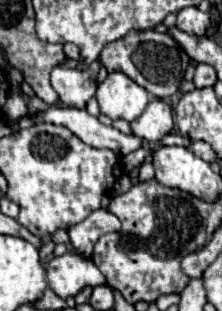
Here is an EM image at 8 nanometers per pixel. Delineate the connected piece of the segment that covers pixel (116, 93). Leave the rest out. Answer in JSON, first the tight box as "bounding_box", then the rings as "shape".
{"bounding_box":[97,72,149,122],"shape":[[[113,72],[105,78],[105,82],[99,84],[97,102],[101,114],[109,116],[111,120],[123,118],[131,122],[137,116],[141,116],[141,112],[149,104],[149,94],[129,76],[121,72]]]}

